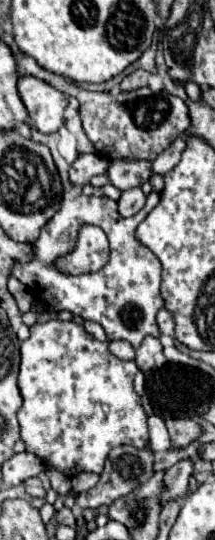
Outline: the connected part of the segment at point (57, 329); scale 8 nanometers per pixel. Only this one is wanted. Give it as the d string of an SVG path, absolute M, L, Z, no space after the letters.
M49 320L45 324L31 326L31 336L21 344L21 372L19 390L23 406L17 412L21 426L21 440L27 452L43 458L45 464L63 472L65 476L75 476L79 472L103 472L103 464L111 448L131 444L135 448L145 448L147 434L147 414L143 410L141 398L133 390L133 376L139 372L135 362L125 362L113 356L107 342L91 338L83 326L75 322Z

